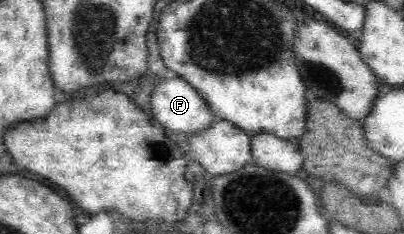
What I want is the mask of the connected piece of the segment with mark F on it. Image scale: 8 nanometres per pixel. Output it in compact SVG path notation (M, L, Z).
M174 74L157 80L151 91L151 107L157 125L173 136L188 137L197 130L205 129L215 119L200 93L187 80Z

